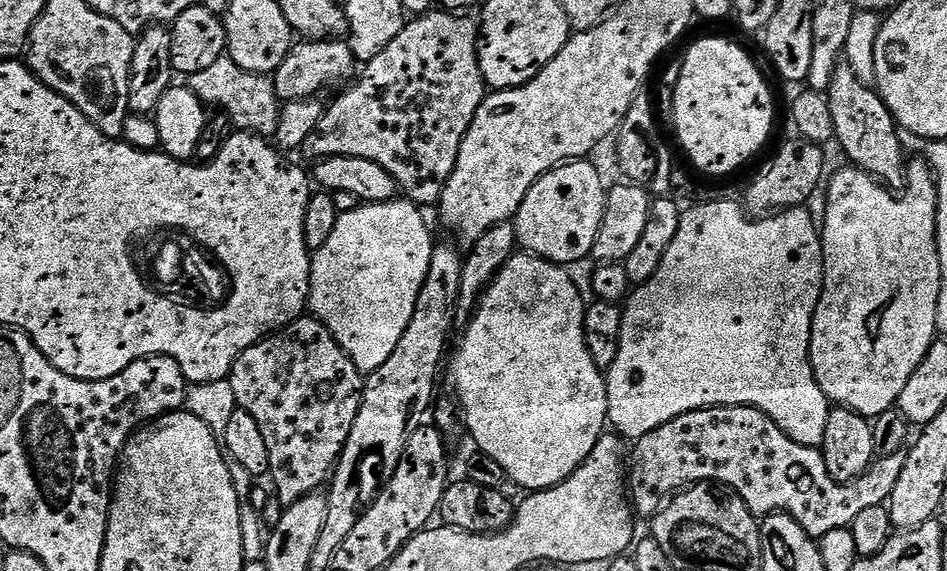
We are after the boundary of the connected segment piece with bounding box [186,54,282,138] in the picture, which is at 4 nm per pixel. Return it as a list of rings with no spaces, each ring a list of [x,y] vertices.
[[[225,54],[222,58],[218,58],[218,62],[213,62],[208,69],[198,70],[198,74],[187,77],[186,86],[206,106],[220,104],[219,111],[232,121],[233,129],[250,132],[254,136],[263,136],[265,138],[275,137],[278,130],[278,122],[280,121],[282,102],[276,97],[276,82],[271,75],[242,70],[242,66],[235,64]]]

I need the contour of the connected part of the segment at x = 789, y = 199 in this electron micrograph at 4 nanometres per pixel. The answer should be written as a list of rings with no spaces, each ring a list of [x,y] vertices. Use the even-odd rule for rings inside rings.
[[[803,138],[788,140],[780,148],[780,153],[772,160],[765,176],[760,176],[748,188],[746,208],[753,217],[774,216],[777,212],[786,212],[789,208],[807,205],[808,199],[816,192],[816,187],[825,179],[825,149],[814,141]]]

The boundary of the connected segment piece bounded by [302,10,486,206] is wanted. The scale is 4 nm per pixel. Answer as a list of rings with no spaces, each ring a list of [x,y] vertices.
[[[433,10],[424,13],[423,16],[409,19],[405,23],[402,34],[398,34],[398,38],[394,38],[394,42],[390,42],[390,46],[386,46],[386,50],[382,50],[382,54],[378,54],[374,59],[367,61],[363,65],[362,75],[355,83],[348,86],[353,86],[353,88],[345,87],[343,89],[345,92],[333,104],[329,103],[325,107],[318,126],[314,126],[314,134],[310,134],[310,138],[306,138],[302,149],[303,155],[308,155],[312,162],[325,160],[328,156],[370,158],[370,162],[378,162],[378,166],[382,166],[382,170],[386,170],[396,179],[399,191],[413,204],[417,206],[425,206],[424,204],[439,205],[446,182],[450,182],[450,174],[454,174],[454,166],[458,162],[458,152],[462,150],[462,140],[466,138],[466,134],[470,130],[470,122],[474,122],[474,114],[478,114],[478,106],[482,106],[486,95],[486,85],[482,74],[482,66],[480,65],[478,24],[475,19],[463,20],[460,16],[463,15],[453,14],[448,10]]]

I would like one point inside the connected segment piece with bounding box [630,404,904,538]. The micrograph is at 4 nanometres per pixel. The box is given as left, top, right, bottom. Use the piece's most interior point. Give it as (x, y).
(741, 447)

